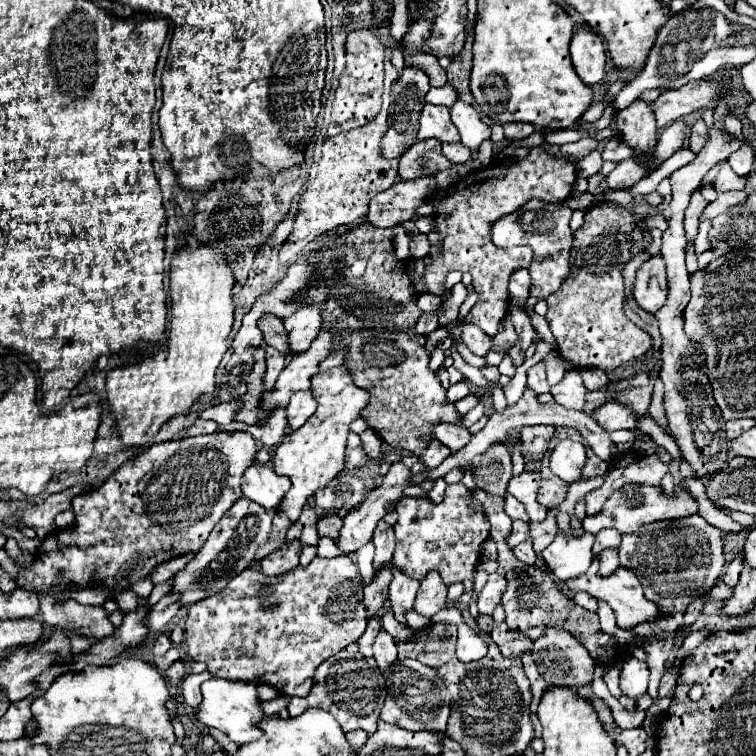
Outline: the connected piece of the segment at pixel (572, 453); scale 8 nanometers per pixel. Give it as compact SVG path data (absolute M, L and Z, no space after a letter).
M563 439L551 453L551 471L567 483L581 479L581 469L587 461L586 448L581 443Z

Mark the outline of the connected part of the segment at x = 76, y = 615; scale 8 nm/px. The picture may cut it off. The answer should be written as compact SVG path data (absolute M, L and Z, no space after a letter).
M53 597L41 599L41 619L57 629L69 629L89 639L111 637L115 627L111 625L101 605L81 605L75 599L65 599L61 605Z

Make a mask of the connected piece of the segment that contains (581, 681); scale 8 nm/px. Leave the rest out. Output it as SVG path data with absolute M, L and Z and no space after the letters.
M549 629L547 633L543 633L533 643L533 659L537 663L541 677L553 687L569 687L575 691L593 681L595 661L591 659L587 649L571 633L567 633L563 629Z

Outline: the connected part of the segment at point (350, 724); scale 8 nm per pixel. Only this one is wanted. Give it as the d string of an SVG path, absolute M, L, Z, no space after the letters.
M327 659L315 673L315 687L311 689L311 695L303 699L291 697L287 709L289 709L289 715L295 717L309 707L319 707L329 711L345 733L353 729L375 733L379 711L385 701L385 693L387 693L385 677L373 659L343 659L343 661Z

